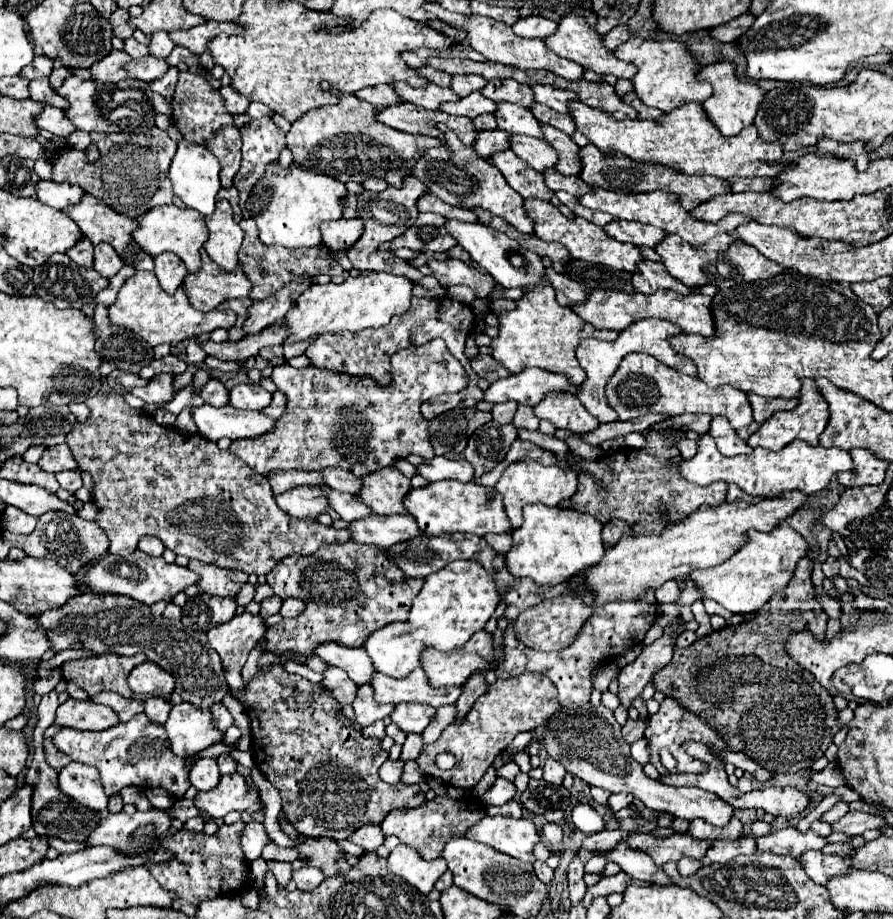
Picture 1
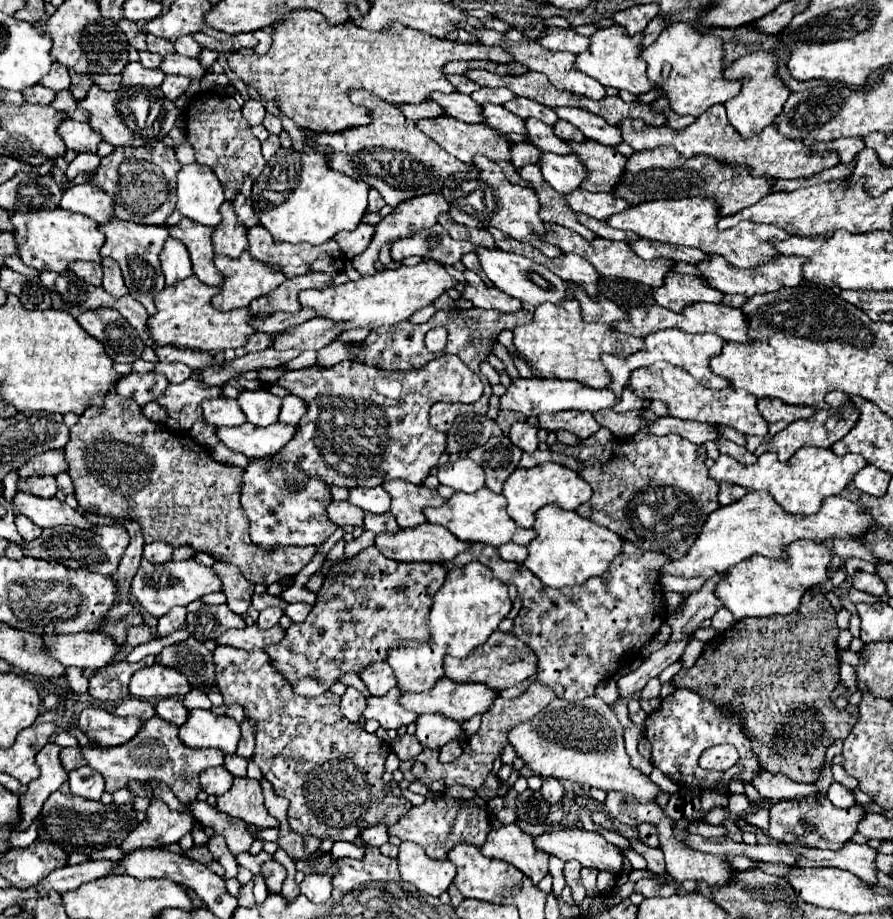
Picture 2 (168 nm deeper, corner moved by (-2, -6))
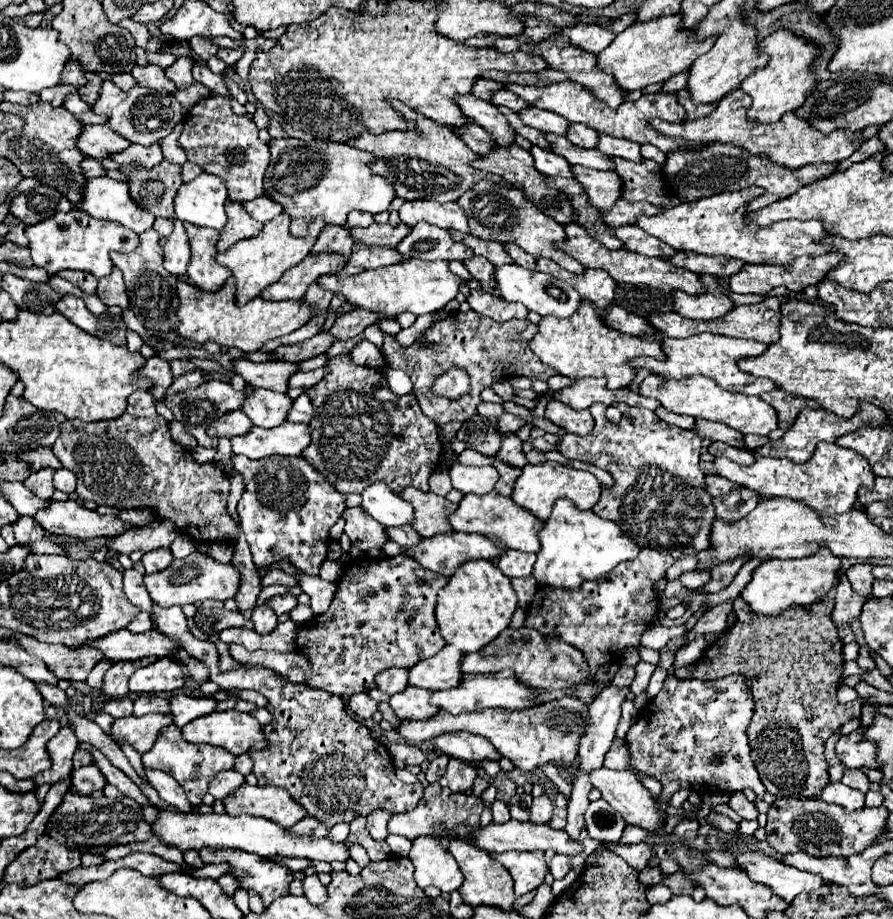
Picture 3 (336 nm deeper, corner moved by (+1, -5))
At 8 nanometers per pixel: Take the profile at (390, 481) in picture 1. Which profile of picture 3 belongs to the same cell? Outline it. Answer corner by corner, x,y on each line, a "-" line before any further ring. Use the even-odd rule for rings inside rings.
409,487
409,491
403,491
401,497
409,499
409,503
413,503
413,507
415,507
413,529
417,529
423,537
433,537
437,533
453,531
453,527
449,523
449,515
457,509
455,503
451,503
445,497
439,497
431,491
421,493
421,491
413,491
411,487

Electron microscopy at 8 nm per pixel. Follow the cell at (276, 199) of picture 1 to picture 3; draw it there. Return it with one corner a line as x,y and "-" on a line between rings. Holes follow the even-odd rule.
275,139
271,143
271,163
265,173
265,195
293,217
291,233
299,237
305,235
307,221
317,215
325,215
327,225
345,225
347,213
353,209
369,213
387,211
397,197
395,187
369,169
371,159
377,157
335,141
319,139
315,145
305,145
299,139

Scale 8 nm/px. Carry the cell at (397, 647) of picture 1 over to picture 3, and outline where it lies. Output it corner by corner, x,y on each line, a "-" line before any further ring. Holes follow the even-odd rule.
445,645
431,659
423,659
415,667
409,669
409,685
423,687
429,691
453,689
461,683
463,651
453,645

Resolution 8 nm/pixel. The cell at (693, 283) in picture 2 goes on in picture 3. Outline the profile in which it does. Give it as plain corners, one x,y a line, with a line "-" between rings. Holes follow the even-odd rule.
703,275
701,283
705,283
709,287
709,293
705,293
705,295
687,295
683,291
673,293
673,297
675,297
673,309
679,315
685,315
685,317
697,319
697,321
705,321
705,319
719,319
735,307
731,297
725,295
723,289
719,289
717,277

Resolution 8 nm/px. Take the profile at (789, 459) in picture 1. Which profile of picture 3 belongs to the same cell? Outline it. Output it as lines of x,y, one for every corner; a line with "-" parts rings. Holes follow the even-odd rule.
819,443
809,463
803,465
793,463
789,459
773,457
757,457
757,461
751,467
741,467
725,457
717,457
713,465
715,471
723,477
747,489
755,489
763,497
789,497
795,501
809,503
809,507
829,515
851,511
853,503
857,501
857,491
861,487
873,489
875,485
875,475
871,475
869,463
853,449
843,449
835,443

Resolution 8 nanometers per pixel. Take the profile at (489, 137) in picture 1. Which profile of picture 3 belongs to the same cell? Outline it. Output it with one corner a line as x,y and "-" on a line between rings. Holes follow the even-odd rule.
537,145
531,147
531,153
535,155
535,167
547,175
547,177
573,177
571,173
571,163
551,151
545,151

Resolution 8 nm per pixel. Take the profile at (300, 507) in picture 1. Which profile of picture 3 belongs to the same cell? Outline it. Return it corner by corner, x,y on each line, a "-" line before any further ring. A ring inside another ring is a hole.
353,507
345,509
345,533
351,539
351,543
361,543
361,551
369,549
381,549
387,541
389,535
385,533
385,527
377,523
375,519
369,519
369,513
363,507

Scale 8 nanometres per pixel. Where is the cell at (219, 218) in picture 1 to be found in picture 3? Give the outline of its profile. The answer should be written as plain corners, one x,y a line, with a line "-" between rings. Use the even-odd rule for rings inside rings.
227,201
225,205
229,221
227,225
221,229
221,239
217,243
219,251
229,249
231,245
235,245
241,239
249,239
253,235
259,235
263,229
263,223
251,219
251,215
245,211
245,207
237,201

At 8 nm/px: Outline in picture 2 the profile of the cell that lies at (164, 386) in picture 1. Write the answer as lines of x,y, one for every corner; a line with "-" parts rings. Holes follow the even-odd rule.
188,378
186,382
170,384
166,388
166,392
160,394
154,402
158,402
162,408
166,408
168,416
178,420
178,424
184,430
190,430
194,420
198,416
202,416
200,402
204,398
216,398
216,396
220,396
218,386
208,388
208,384
204,384
196,378

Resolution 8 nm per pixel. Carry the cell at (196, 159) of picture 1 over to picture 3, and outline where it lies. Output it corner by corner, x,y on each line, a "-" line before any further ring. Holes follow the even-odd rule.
201,173
191,183
183,183
175,197
175,217
199,227
221,231
227,223
227,187
219,177

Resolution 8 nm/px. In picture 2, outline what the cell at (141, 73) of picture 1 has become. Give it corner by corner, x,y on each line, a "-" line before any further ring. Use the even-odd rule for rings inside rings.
180,54
164,56
158,70
162,70
166,76
182,74
182,76
190,76
190,78
202,78
206,74
206,70
200,66
200,62
196,58
188,58
188,56
180,56

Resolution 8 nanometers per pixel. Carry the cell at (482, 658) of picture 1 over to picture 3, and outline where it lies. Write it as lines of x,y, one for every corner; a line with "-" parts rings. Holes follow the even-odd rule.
507,627
489,647
465,655
463,659
463,671
465,673
497,673
501,669
513,669
525,683
533,683
533,687
541,687
543,691
551,689
563,689
569,695
575,695
581,703
591,703
599,695
597,683
589,677
589,667
583,657
583,653
569,643
557,639
557,637
547,637
541,635
535,629
521,627
521,629
511,629

